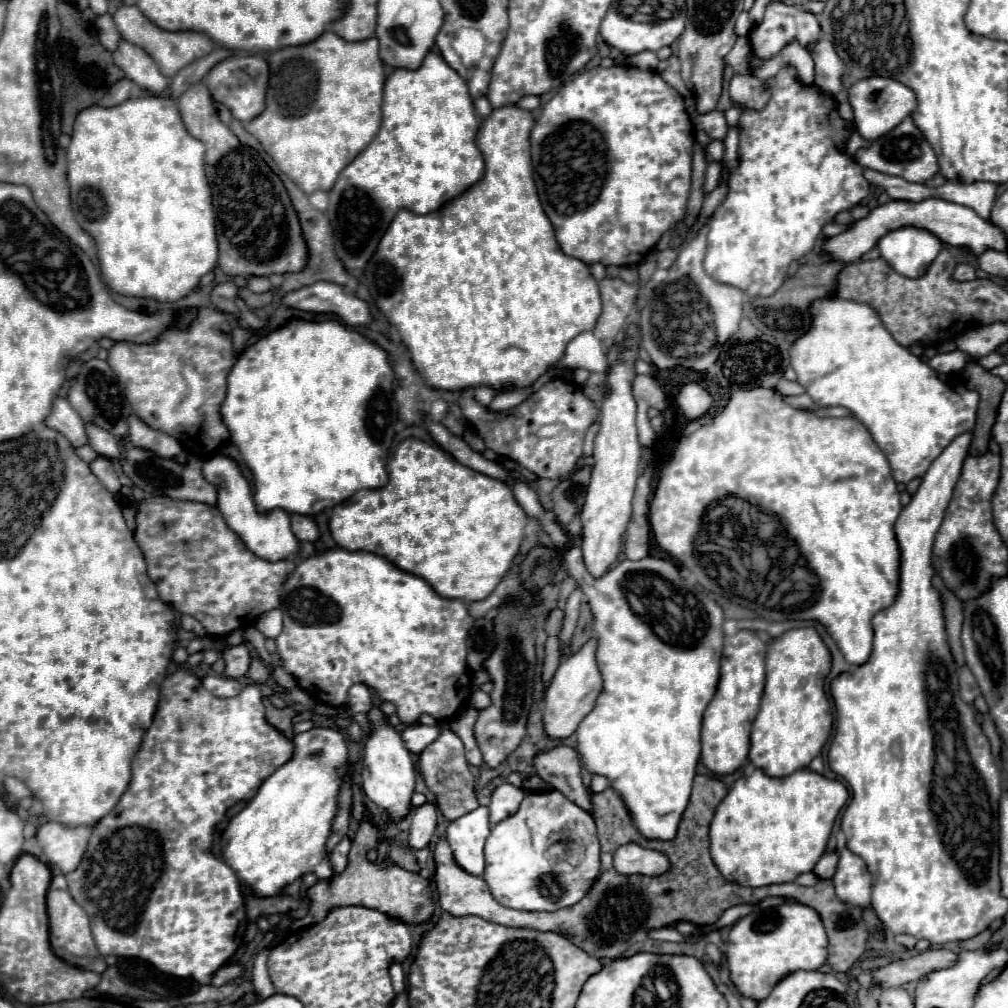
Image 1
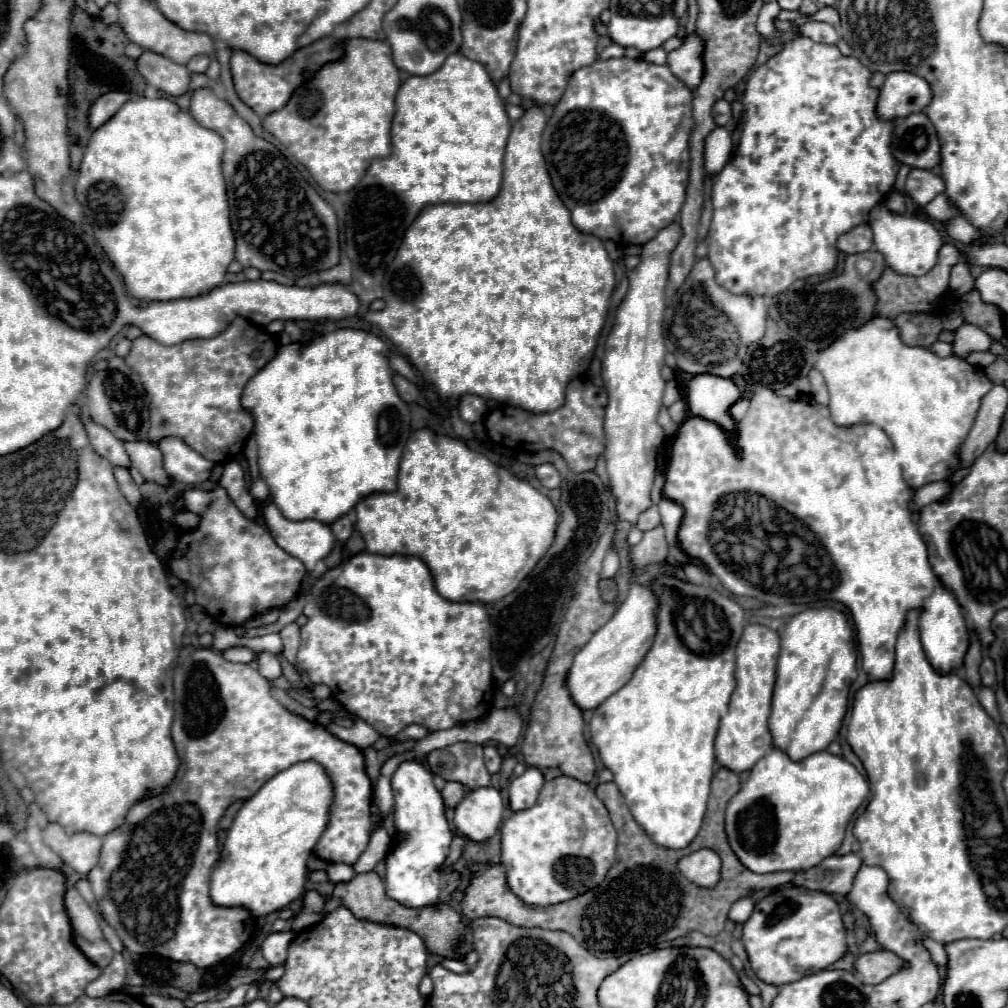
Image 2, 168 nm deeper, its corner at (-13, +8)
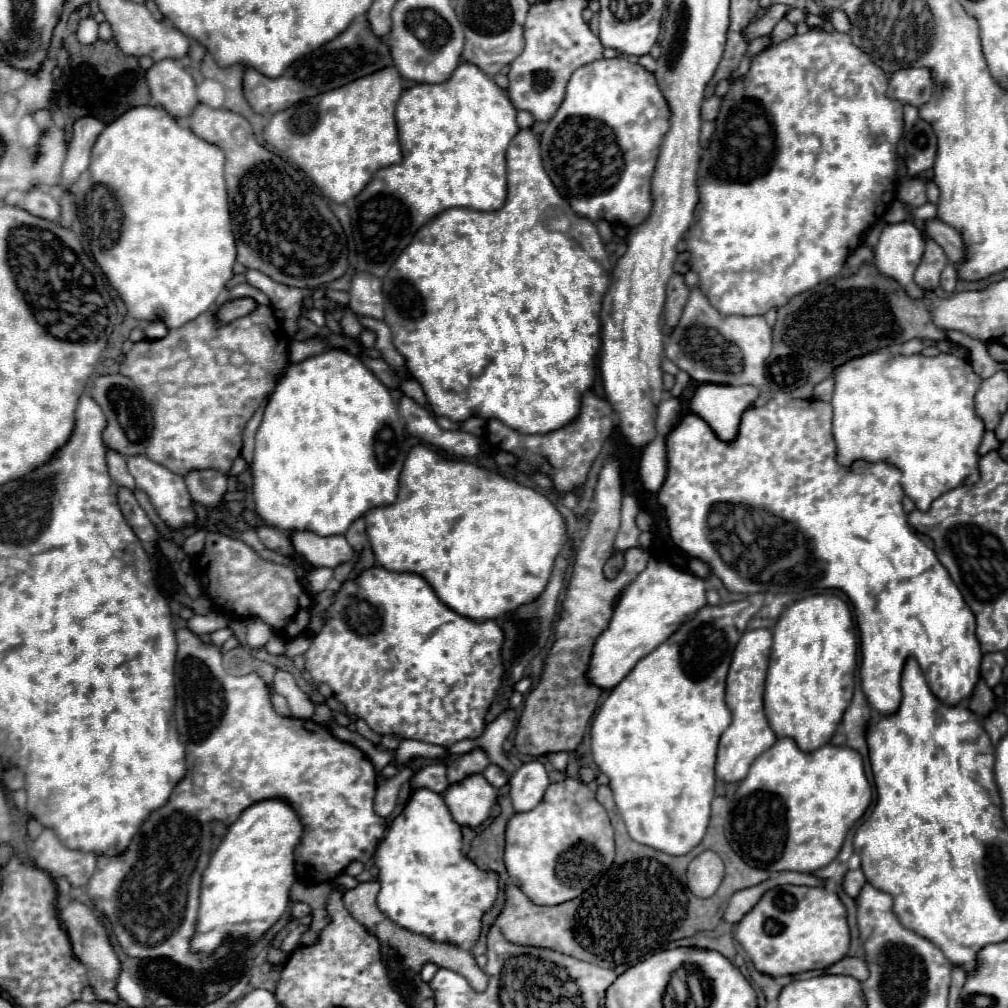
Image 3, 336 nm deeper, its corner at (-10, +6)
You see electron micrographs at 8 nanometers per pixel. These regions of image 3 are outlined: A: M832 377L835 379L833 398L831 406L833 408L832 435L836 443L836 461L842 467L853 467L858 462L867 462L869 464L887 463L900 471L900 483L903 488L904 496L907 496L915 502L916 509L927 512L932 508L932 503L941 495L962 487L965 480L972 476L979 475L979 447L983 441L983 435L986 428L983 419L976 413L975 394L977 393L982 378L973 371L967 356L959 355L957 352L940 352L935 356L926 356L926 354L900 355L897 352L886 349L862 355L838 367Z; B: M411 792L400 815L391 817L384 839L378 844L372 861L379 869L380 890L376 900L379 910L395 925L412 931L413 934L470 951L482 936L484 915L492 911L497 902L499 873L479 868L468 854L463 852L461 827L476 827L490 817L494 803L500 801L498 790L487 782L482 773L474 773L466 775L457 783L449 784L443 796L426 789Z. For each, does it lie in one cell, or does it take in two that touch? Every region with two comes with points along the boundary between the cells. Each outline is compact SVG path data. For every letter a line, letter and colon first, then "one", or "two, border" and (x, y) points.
A: one
B: two, border (442, 796), (452, 818), (462, 825)

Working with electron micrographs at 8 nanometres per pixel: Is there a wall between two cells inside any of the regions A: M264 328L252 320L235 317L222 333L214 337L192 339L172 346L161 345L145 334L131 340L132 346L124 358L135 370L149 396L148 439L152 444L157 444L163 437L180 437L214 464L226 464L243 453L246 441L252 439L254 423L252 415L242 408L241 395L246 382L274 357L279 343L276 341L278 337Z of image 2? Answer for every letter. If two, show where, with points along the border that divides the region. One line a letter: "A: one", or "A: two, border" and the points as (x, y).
A: one

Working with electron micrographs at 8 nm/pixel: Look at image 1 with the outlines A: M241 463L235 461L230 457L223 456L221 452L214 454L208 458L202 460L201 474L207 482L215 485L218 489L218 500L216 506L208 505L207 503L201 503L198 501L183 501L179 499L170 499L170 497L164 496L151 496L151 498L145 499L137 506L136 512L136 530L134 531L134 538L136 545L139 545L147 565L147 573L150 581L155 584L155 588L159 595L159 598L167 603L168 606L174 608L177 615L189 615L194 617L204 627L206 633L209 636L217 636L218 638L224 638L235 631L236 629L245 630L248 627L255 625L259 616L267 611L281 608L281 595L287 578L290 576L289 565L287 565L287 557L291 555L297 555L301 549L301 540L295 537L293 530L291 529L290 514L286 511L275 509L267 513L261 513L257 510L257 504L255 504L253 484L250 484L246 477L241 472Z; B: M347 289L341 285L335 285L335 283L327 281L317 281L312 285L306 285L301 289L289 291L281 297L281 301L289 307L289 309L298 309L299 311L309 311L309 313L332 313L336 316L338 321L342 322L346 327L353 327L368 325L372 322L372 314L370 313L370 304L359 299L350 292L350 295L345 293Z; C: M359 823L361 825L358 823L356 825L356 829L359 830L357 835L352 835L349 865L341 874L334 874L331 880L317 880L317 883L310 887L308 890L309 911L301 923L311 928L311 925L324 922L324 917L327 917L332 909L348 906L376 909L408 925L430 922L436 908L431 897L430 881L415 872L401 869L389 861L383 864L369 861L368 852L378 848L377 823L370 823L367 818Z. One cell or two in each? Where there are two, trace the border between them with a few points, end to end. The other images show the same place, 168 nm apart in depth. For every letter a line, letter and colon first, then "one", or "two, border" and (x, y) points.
A: two, border (216, 505), (226, 524), (256, 556), (272, 561), (284, 560)
B: one
C: one

